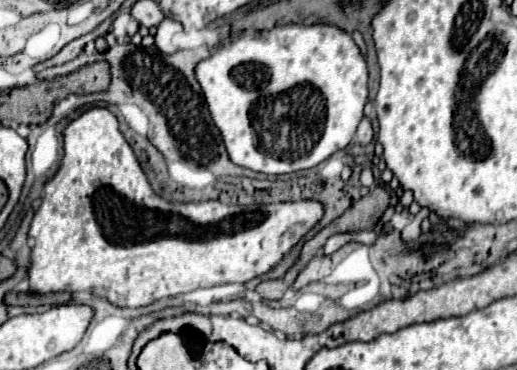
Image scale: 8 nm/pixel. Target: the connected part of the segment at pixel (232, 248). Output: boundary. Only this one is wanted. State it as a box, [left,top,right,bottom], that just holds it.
[27,107,323,307]

